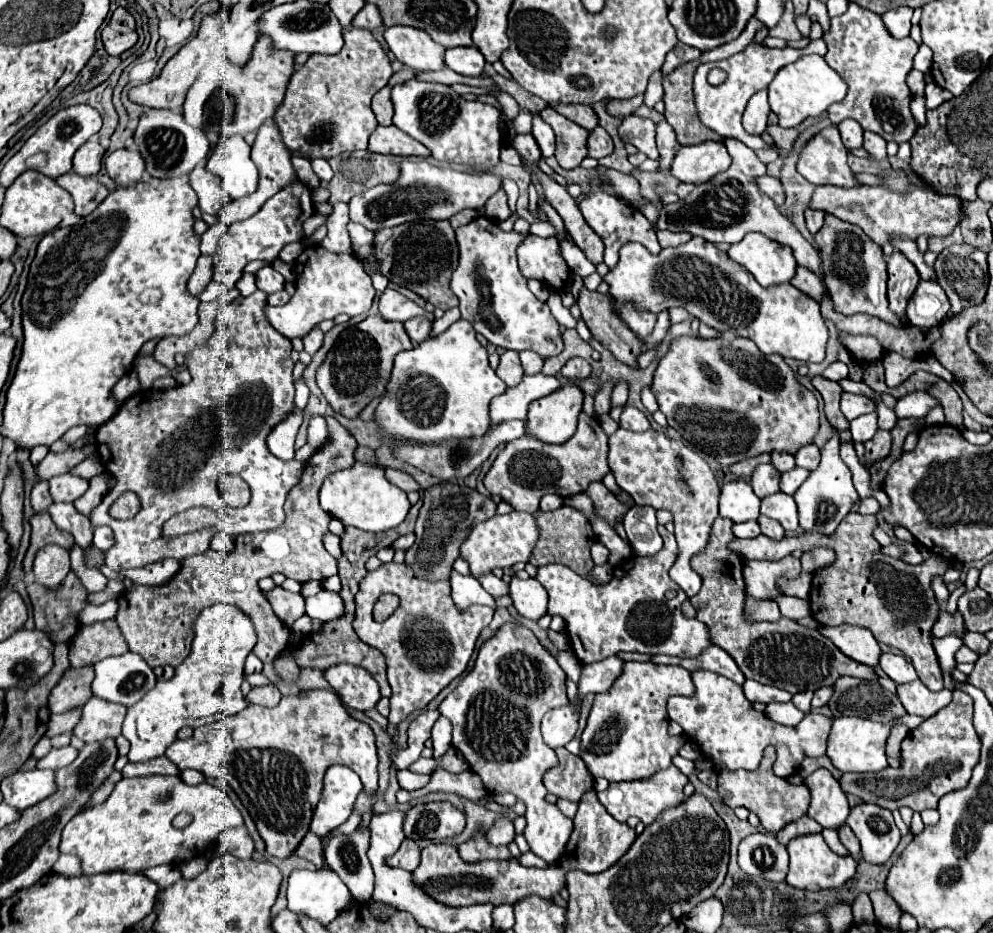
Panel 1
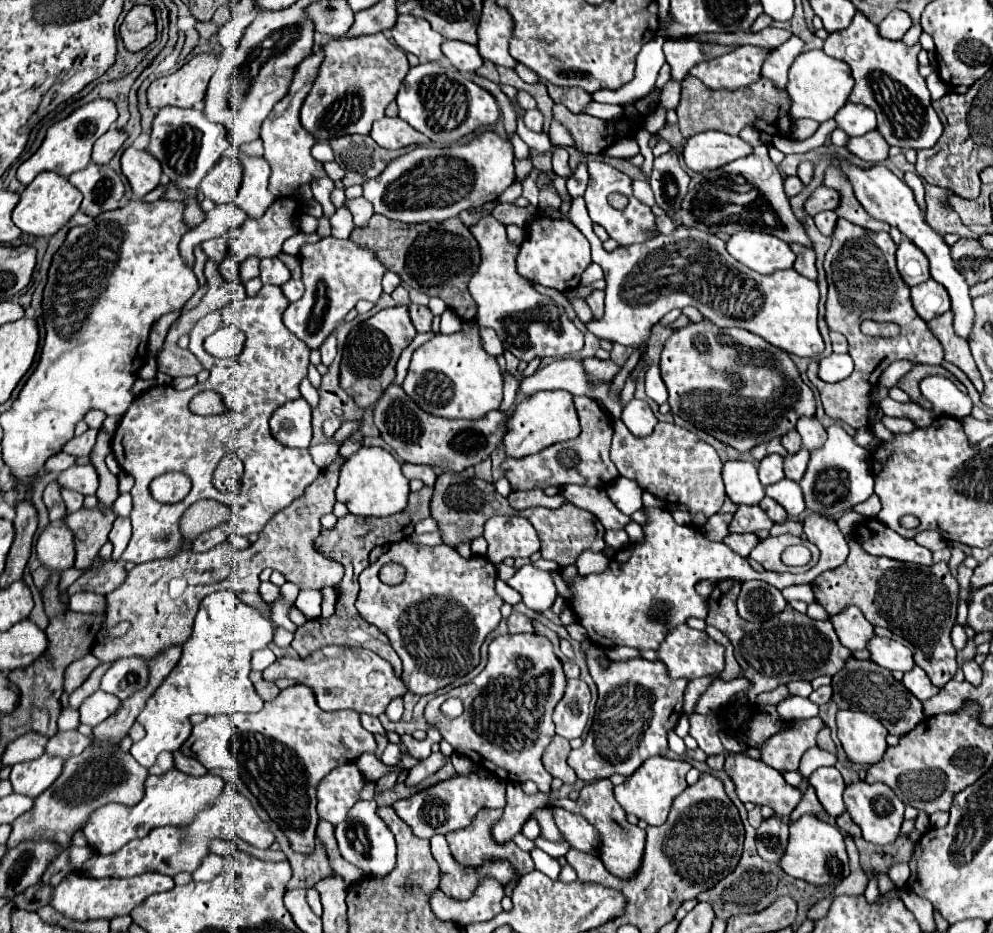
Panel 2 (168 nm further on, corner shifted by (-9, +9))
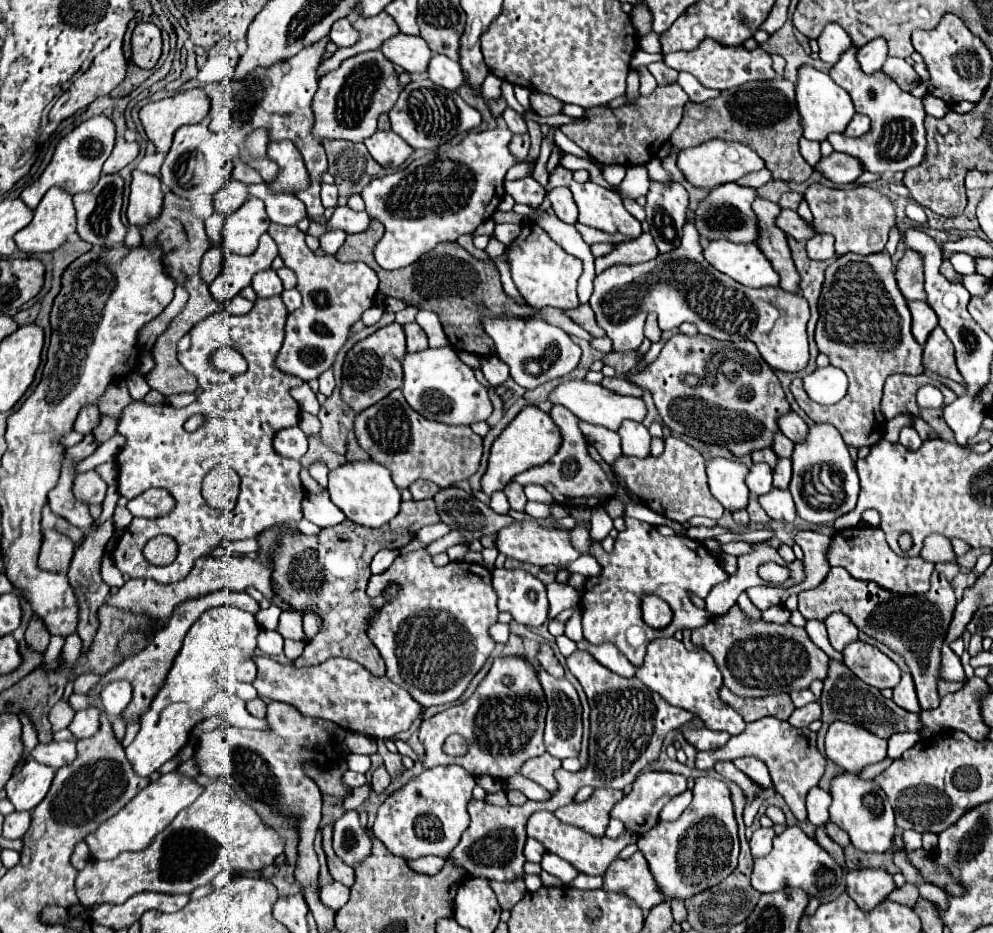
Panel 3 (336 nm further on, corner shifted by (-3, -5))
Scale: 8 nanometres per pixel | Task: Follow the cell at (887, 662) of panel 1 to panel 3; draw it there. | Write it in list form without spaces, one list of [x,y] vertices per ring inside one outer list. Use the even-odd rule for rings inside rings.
[[[850,643],[844,649],[844,663],[854,675],[876,689],[892,689],[900,683],[900,667],[878,647],[872,647],[868,643]]]

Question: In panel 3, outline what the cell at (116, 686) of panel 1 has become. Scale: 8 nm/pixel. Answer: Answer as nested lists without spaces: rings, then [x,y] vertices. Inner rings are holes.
[[[112,681],[102,689],[100,701],[108,715],[118,717],[132,701],[132,685],[128,681]]]

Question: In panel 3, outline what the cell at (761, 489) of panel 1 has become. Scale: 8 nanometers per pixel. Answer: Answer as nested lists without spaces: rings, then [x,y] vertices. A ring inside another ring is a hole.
[[[766,463],[752,465],[752,469],[746,477],[746,485],[752,495],[764,495],[764,493],[772,491],[772,469]]]

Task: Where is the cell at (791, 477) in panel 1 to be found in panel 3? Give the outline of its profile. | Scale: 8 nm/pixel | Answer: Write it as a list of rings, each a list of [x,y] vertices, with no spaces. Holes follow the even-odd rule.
[[[778,459],[778,465],[774,469],[774,487],[776,489],[788,489],[792,479],[792,461],[790,459]]]

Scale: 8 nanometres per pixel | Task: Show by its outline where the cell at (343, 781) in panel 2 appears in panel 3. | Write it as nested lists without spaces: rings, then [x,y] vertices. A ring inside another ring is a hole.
[[[346,771],[346,773],[342,775],[342,783],[352,789],[352,787],[356,787],[356,785],[364,785],[364,783],[366,783],[366,775],[360,775],[360,773],[354,773],[354,771]]]

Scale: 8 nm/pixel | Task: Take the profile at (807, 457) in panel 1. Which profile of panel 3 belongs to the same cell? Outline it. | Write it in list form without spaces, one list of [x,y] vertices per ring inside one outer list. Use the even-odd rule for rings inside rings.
[[[794,411],[788,413],[788,415],[784,415],[784,417],[780,417],[778,425],[780,425],[780,431],[782,431],[790,441],[794,441],[794,443],[804,443],[806,435],[808,435],[808,425],[806,425],[806,423],[802,421],[802,417],[798,417]]]

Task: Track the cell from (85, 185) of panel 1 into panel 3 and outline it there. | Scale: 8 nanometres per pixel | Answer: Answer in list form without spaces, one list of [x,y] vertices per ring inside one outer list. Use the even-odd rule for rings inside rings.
[[[102,175],[94,189],[74,195],[72,201],[76,207],[76,231],[84,241],[92,243],[94,247],[112,247],[124,241],[126,225],[120,221],[122,191],[124,181],[120,175]]]

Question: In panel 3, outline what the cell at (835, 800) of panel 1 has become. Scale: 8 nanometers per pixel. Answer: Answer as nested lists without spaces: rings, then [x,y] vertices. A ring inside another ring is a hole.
[[[812,787],[806,797],[808,821],[814,823],[816,827],[824,827],[830,821],[830,813],[828,813],[830,801],[832,801],[832,797],[828,791],[822,791],[820,787]]]

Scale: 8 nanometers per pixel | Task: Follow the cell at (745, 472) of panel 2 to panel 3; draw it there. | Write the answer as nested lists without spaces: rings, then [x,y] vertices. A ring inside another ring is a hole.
[[[712,459],[706,467],[712,495],[728,511],[740,511],[748,505],[746,475],[748,469],[736,459]]]

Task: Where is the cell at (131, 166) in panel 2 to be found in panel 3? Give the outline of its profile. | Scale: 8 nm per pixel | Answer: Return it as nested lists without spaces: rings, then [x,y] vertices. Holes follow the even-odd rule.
[[[138,169],[132,171],[130,199],[128,199],[128,221],[134,225],[144,225],[162,211],[164,193],[160,189],[160,179]]]

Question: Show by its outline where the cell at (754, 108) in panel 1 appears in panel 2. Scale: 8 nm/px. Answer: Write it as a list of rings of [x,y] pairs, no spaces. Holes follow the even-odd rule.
[[[790,37],[784,45],[780,45],[778,49],[770,51],[766,55],[766,61],[762,63],[762,77],[768,77],[770,81],[774,81],[776,87],[786,87],[788,81],[788,69],[792,65],[792,61],[800,55],[804,43],[798,37]]]

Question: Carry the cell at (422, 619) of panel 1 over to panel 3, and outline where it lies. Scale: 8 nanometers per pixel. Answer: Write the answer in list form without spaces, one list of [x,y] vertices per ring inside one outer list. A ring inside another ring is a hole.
[[[420,549],[400,553],[384,573],[372,575],[366,587],[368,597],[378,597],[390,581],[400,585],[400,593],[370,615],[366,629],[370,641],[378,647],[382,659],[386,661],[386,677],[406,689],[422,707],[456,701],[494,649],[494,641],[488,629],[498,621],[500,611],[496,607],[496,593],[492,589],[490,571],[484,565],[466,561],[436,567],[432,563],[432,557],[424,549]]]

